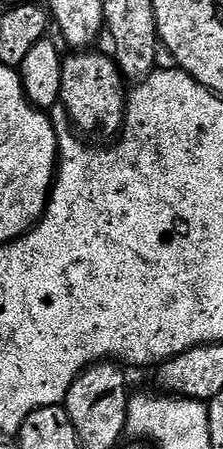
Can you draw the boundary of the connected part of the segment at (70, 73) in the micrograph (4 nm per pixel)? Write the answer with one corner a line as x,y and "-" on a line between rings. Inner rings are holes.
79,49
64,58
59,97
67,118
80,136
91,141
111,141
123,129
129,91
114,58
95,50

